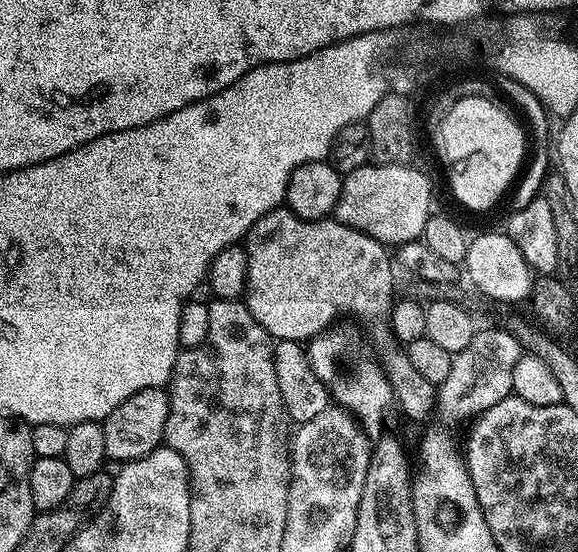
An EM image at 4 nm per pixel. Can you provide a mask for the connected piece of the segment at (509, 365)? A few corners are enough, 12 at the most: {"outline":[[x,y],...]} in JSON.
{"outline":[[478,329],[436,387],[436,417],[468,423],[513,394],[520,344]]}

